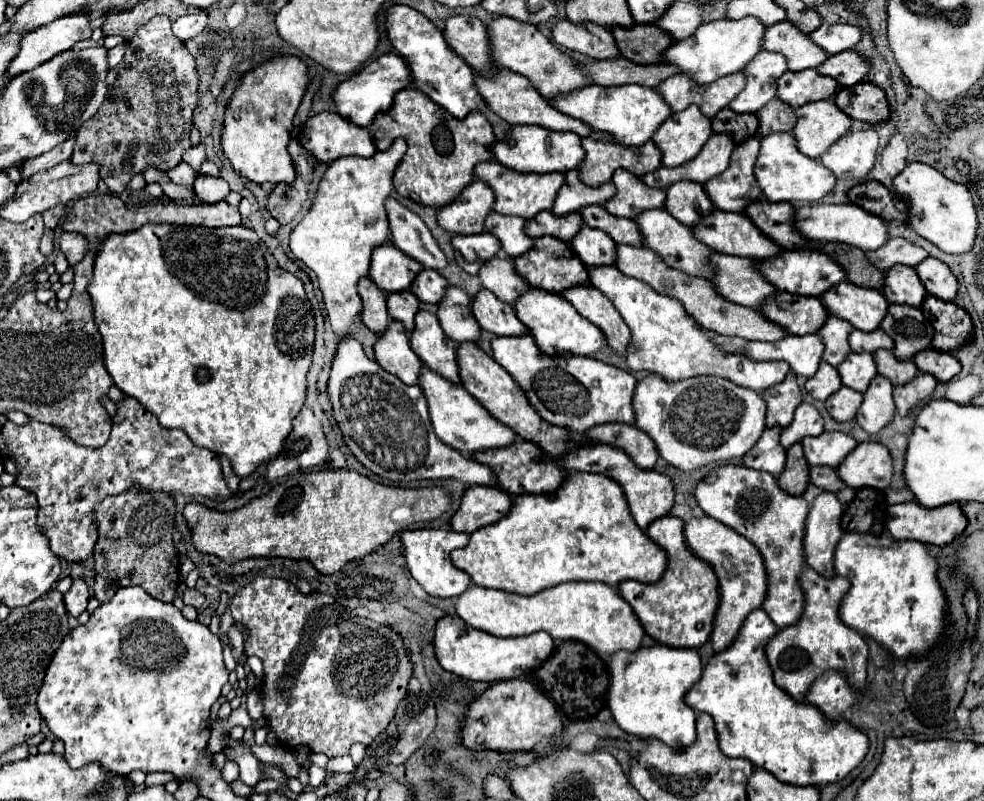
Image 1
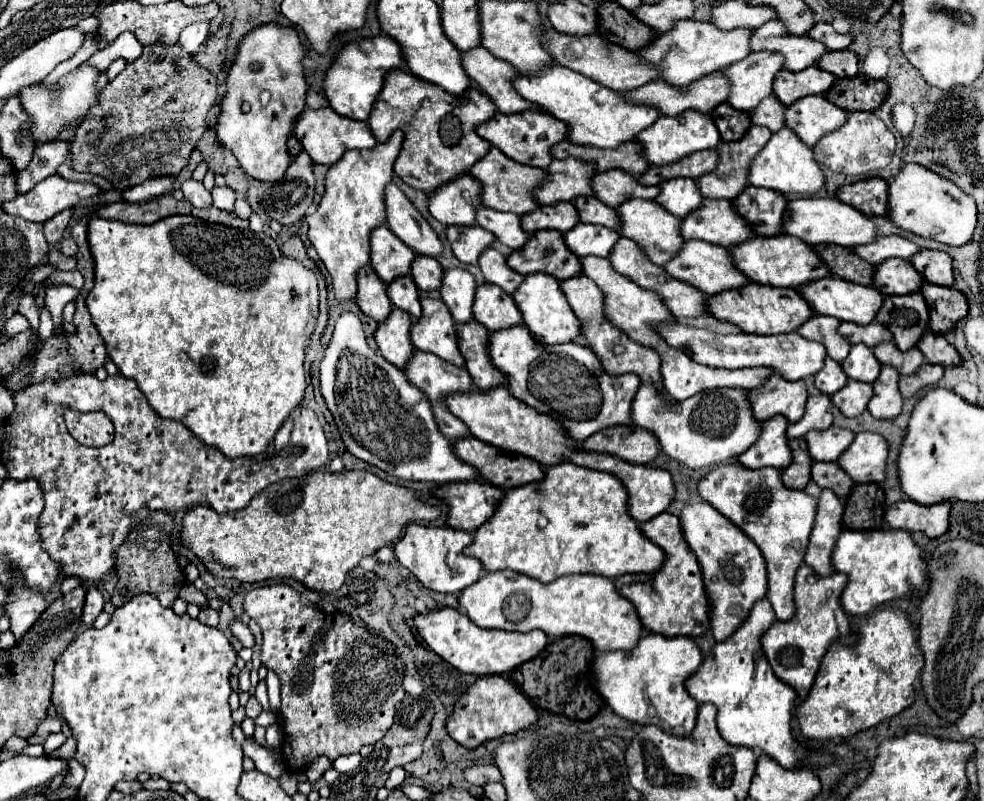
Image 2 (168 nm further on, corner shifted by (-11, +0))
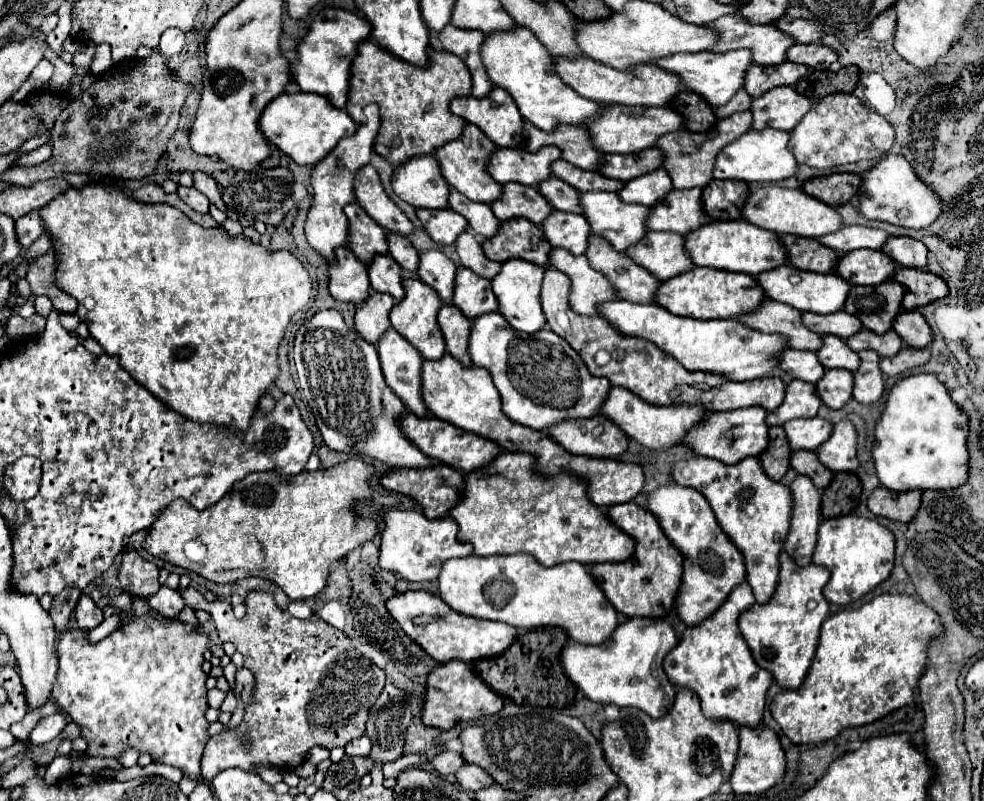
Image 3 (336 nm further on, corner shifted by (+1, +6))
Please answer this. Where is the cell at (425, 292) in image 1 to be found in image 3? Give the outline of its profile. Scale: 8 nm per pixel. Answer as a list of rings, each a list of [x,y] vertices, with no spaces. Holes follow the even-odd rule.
[[[387,232],[387,244],[389,244],[389,256],[397,260],[399,266],[407,270],[417,270],[419,266],[419,252],[413,248],[407,236]]]

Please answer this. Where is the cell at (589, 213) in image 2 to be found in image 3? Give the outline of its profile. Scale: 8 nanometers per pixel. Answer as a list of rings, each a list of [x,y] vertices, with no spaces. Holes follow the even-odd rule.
[[[547,178],[545,182],[539,182],[537,186],[539,194],[551,204],[553,210],[563,210],[563,212],[577,212],[581,214],[581,206],[577,200],[577,190],[569,184],[565,184],[559,178]]]

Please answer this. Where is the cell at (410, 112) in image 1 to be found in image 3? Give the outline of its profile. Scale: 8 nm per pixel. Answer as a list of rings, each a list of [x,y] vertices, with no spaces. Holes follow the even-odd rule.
[[[367,38],[359,42],[355,60],[351,62],[349,98],[345,110],[359,124],[363,122],[363,108],[367,104],[375,102],[379,106],[381,128],[375,138],[375,152],[381,154],[391,166],[399,166],[407,158],[433,154],[447,140],[455,140],[461,134],[465,120],[449,110],[449,102],[455,96],[467,94],[471,94],[471,74],[459,56],[441,50],[441,58],[435,56],[425,68],[419,68],[399,60]],[[397,134],[403,136],[401,146],[393,146]]]

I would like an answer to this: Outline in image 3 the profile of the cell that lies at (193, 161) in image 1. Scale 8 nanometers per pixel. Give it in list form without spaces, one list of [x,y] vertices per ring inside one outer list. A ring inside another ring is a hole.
[[[195,172],[193,176],[195,176],[195,188],[197,188],[199,192],[203,192],[219,210],[225,212],[225,206],[223,206],[223,202],[221,202],[221,194],[219,194],[217,182],[215,182],[209,174],[205,174],[205,172]]]

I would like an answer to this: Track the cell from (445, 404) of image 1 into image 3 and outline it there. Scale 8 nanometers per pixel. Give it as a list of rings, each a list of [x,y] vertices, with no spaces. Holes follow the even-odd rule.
[[[389,328],[375,344],[387,386],[403,400],[407,410],[429,416],[419,394],[419,374],[423,356],[401,334]]]

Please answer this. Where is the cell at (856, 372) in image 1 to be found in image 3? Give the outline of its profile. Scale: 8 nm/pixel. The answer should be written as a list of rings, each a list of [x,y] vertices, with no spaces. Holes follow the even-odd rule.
[[[825,334],[823,336],[823,346],[815,352],[819,362],[825,368],[847,368],[847,370],[855,370],[855,366],[859,366],[859,358],[857,352],[853,352],[845,340],[841,340],[839,336],[831,336]]]

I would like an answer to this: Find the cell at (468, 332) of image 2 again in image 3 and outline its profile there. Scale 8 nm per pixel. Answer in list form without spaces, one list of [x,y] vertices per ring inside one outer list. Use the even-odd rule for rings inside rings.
[[[449,304],[449,306],[443,306],[439,310],[437,322],[439,322],[439,328],[443,332],[447,352],[451,356],[455,356],[463,366],[471,366],[471,358],[467,354],[469,328],[471,328],[469,318],[465,318],[453,304]]]

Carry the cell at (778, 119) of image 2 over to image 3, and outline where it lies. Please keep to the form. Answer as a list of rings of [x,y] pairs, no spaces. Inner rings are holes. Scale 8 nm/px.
[[[741,88],[741,90],[739,90],[727,104],[715,108],[715,116],[717,116],[717,118],[725,118],[725,116],[729,116],[729,114],[749,110],[749,106],[751,106],[751,96],[745,94],[745,90]]]

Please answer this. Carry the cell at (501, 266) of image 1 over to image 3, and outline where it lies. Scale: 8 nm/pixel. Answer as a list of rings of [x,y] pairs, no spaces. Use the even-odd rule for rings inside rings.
[[[469,232],[459,234],[459,238],[455,240],[455,250],[457,250],[457,254],[459,254],[459,258],[461,258],[461,264],[463,264],[465,268],[473,270],[475,274],[479,274],[479,276],[483,276],[483,278],[487,278],[487,280],[491,280],[491,278],[499,272],[499,268],[501,268],[499,262],[493,262],[493,260],[489,260],[489,258],[483,254],[481,244],[479,244],[479,242],[475,240],[475,236],[469,234]]]

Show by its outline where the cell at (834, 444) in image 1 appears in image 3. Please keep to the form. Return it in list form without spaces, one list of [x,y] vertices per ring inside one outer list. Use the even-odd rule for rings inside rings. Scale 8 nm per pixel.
[[[815,416],[815,418],[795,418],[783,424],[791,450],[817,450],[833,430],[833,424]]]

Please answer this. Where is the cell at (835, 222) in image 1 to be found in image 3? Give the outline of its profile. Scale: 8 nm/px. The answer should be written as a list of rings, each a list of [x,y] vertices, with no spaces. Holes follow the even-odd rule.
[[[763,186],[749,192],[747,202],[743,204],[743,220],[771,230],[775,234],[795,234],[807,238],[819,238],[823,234],[831,234],[833,230],[841,228],[841,216],[833,206],[827,206],[821,200],[811,198],[801,188],[779,188],[779,186]]]

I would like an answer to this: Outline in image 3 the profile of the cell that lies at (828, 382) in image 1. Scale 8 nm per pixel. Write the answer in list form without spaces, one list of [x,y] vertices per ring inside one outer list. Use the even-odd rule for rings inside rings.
[[[783,350],[783,354],[779,354],[779,368],[789,376],[811,384],[815,384],[825,374],[825,368],[815,358],[815,352],[803,350]]]

